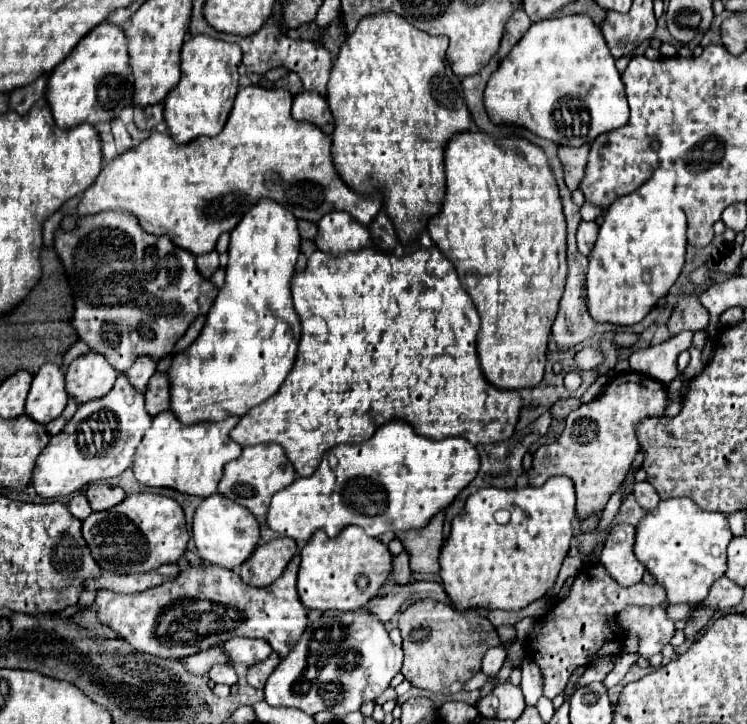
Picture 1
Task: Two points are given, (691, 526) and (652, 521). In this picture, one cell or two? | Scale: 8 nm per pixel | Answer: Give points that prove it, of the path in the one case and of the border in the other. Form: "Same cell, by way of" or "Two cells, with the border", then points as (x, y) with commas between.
Same cell, by way of (664, 517)

